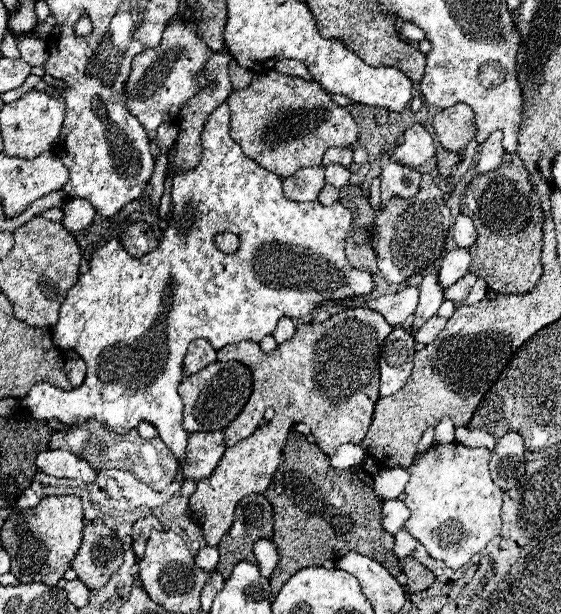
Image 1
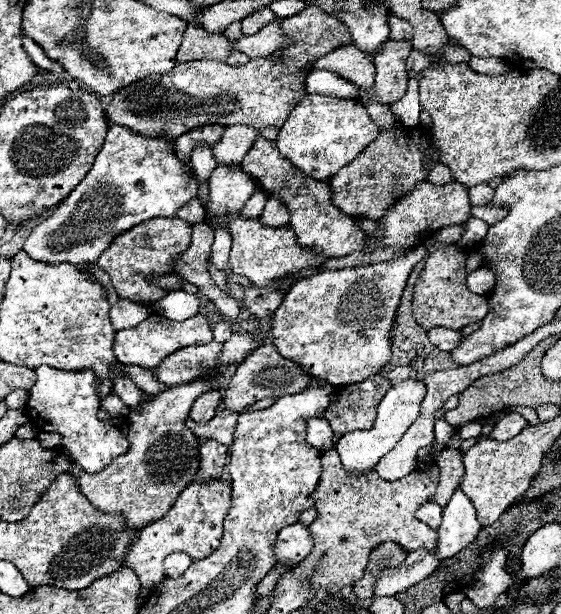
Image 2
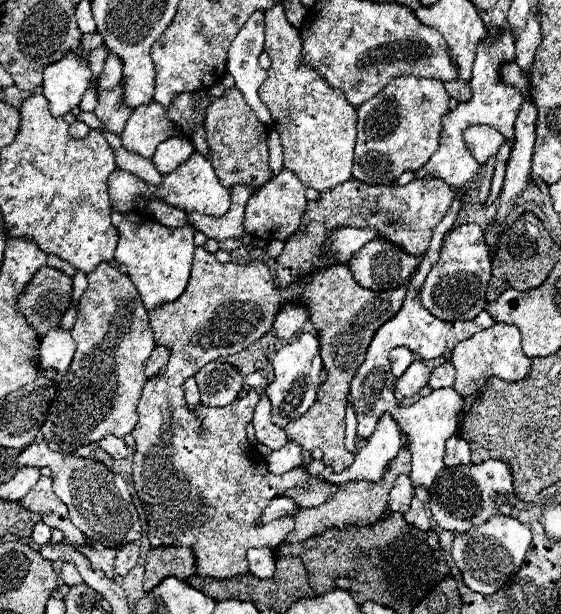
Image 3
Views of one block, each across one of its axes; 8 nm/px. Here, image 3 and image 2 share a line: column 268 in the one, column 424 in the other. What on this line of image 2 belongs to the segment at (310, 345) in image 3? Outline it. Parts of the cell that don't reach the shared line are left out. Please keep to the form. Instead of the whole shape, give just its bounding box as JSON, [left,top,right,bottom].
[336,380,426,472]

